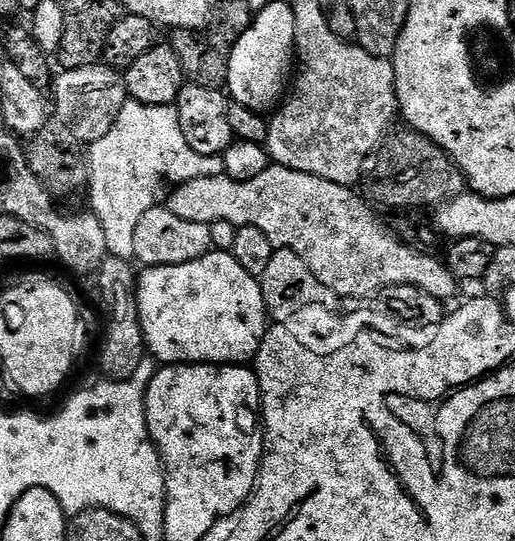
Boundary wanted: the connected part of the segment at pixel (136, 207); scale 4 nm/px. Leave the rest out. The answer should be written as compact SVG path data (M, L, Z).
M127 99L119 117L104 138L100 138L88 148L88 193L90 192L89 211L100 218L100 226L104 226L104 242L107 253L121 260L134 260L132 234L136 234L136 226L148 210L159 207L167 199L166 183L177 186L209 176L221 176L225 173L224 158L221 156L205 156L196 154L192 146L188 146L188 138L184 138L184 130L180 130L180 118L177 107L169 104L152 106L142 104L139 100Z

